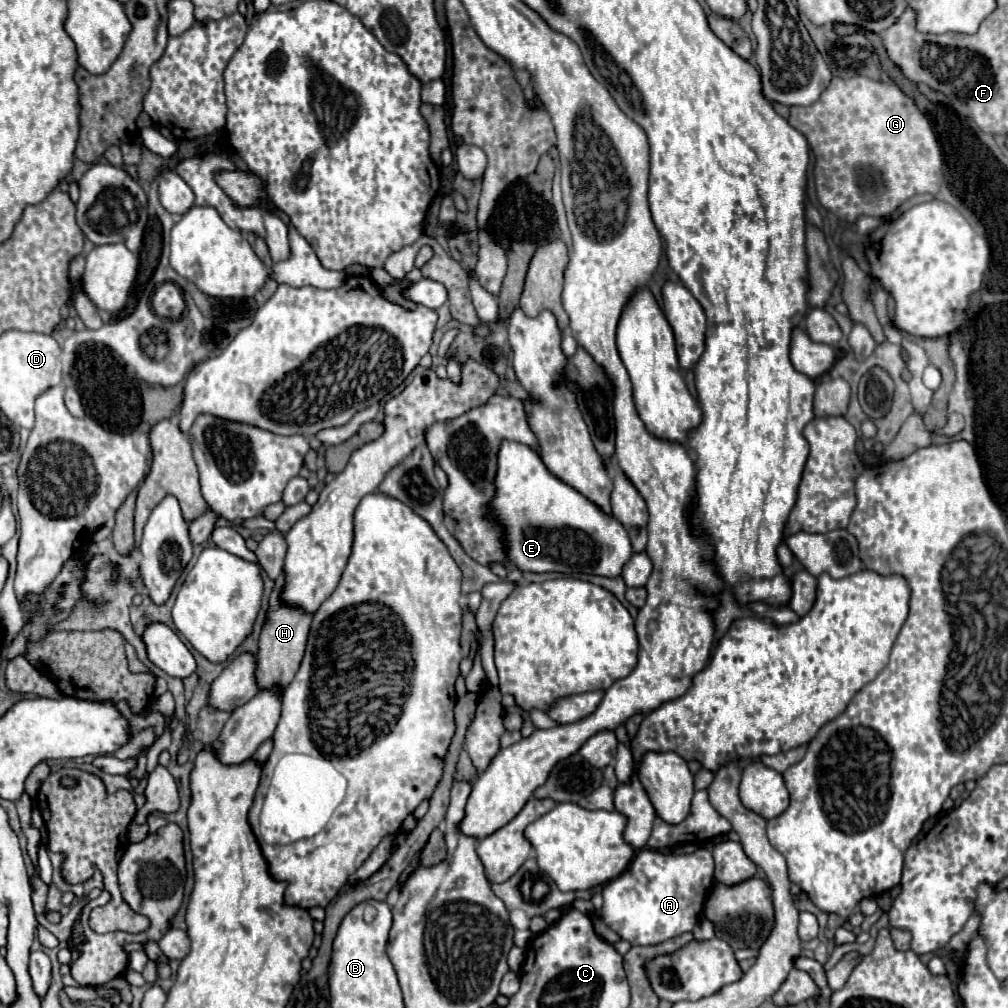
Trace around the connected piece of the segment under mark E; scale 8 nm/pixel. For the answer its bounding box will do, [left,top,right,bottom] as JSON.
[492,443,632,579]

